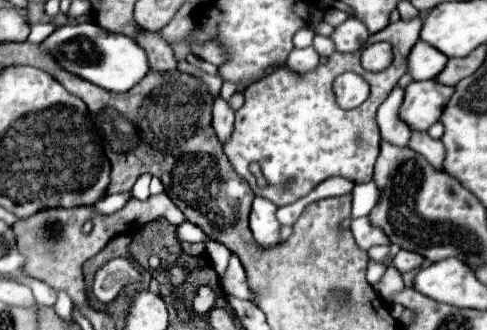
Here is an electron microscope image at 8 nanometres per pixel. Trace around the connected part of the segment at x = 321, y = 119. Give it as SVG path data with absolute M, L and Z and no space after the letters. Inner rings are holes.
M415 16L411 20L391 22L381 32L367 38L365 46L383 40L393 46L393 62L381 72L365 70L359 60L361 52L333 52L313 72L299 74L289 66L281 66L263 80L251 84L245 90L245 104L235 112L235 130L231 140L225 144L225 154L229 156L235 172L249 182L253 194L269 198L277 206L285 206L307 196L317 184L333 176L343 176L355 184L369 182L381 144L375 112L405 74L405 54L409 54L413 44L419 40L419 30L421 18ZM343 72L363 76L371 88L369 98L353 110L339 108L331 90L333 80ZM251 162L261 166L263 176L269 182L267 188L257 186L249 172ZM287 180L291 180L291 184L285 184Z

